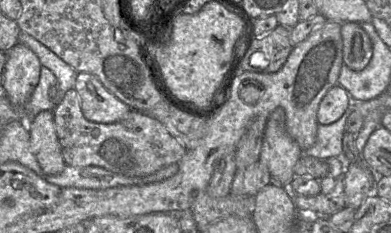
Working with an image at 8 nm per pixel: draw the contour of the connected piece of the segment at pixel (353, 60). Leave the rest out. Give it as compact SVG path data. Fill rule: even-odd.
M345 22L341 25L343 41L343 64L353 71L362 71L370 62L373 49L368 34L359 23Z

